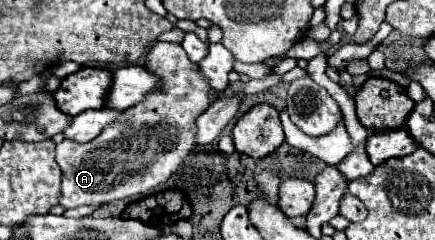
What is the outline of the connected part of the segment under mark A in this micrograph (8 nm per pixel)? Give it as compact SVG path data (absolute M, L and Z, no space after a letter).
M156 42L146 56L146 68L162 78L162 88L150 92L140 104L128 108L118 122L106 126L98 138L88 144L78 144L72 140L62 140L56 146L56 162L62 170L62 188L58 202L64 208L78 208L78 206L102 206L114 200L128 198L132 194L142 194L158 184L166 182L182 164L186 154L194 148L196 126L194 120L200 112L204 112L208 102L210 86L198 74L198 66L188 60L184 48L174 42Z

